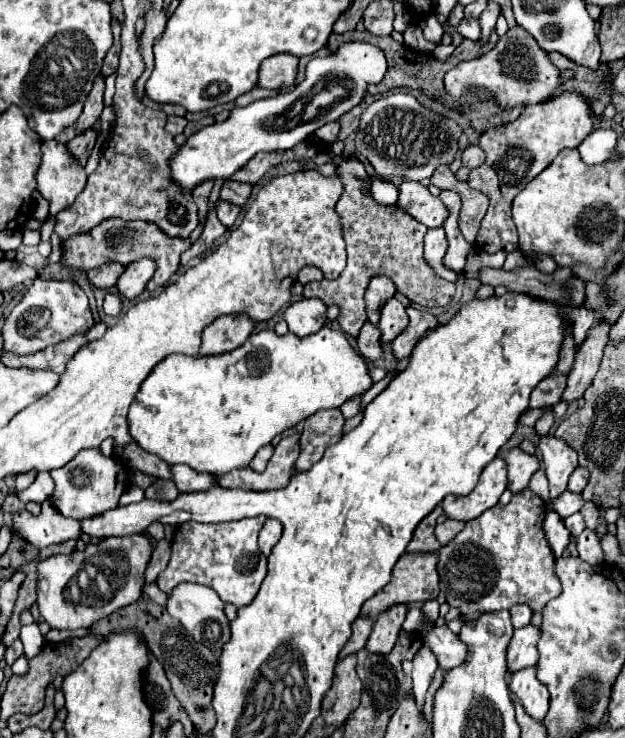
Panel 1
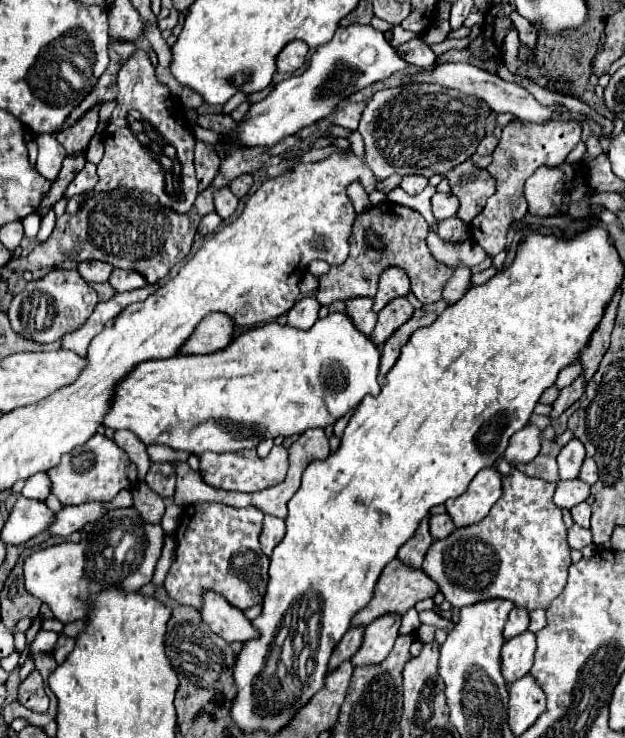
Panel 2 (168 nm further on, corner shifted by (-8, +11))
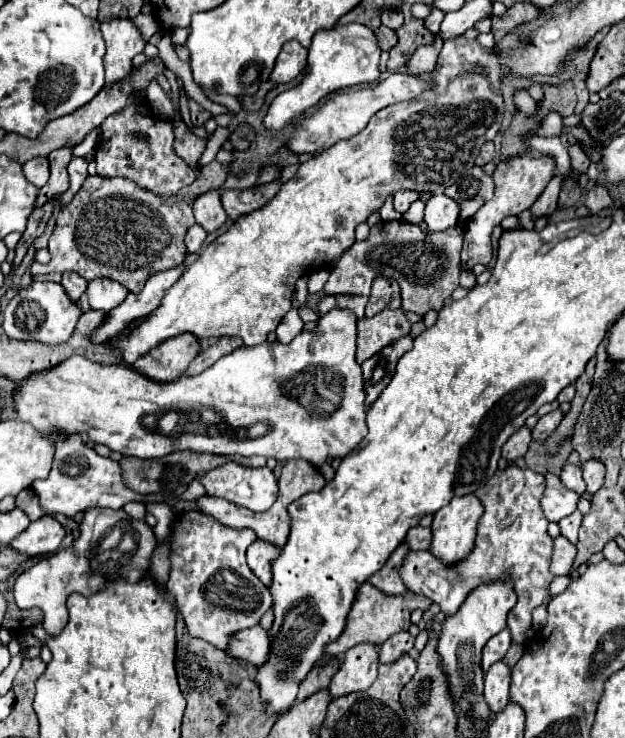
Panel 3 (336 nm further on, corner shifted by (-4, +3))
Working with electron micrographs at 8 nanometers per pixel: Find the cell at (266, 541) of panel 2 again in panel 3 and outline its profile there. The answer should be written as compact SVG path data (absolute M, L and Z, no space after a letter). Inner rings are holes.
M255 541L247 549L247 565L253 569L253 573L261 579L265 587L271 587L273 573L271 573L271 563L279 557L279 549L275 545L267 545L265 541Z

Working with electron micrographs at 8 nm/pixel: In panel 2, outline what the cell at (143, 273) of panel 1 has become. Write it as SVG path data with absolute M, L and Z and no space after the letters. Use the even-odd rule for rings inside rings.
M113 269L111 277L109 277L109 283L113 285L113 289L117 293L123 293L123 291L133 291L133 289L141 289L147 285L145 277L137 271L127 271L127 269Z

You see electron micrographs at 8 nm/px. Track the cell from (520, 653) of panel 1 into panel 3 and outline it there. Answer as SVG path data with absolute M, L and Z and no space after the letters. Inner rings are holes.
M503 661L491 665L491 669L485 673L483 697L491 713L503 711L505 705L509 703L509 693L507 693L509 681L511 681L511 669Z

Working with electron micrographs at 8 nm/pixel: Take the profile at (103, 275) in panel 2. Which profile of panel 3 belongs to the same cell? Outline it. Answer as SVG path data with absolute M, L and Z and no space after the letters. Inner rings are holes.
M63 273L63 279L61 279L61 287L65 289L65 293L67 293L67 297L71 299L71 301L77 301L83 293L85 293L85 289L87 289L87 281L83 279L83 277L79 277L77 273Z

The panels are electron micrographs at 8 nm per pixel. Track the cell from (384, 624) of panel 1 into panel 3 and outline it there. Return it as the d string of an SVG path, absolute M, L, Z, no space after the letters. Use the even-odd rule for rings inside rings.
M357 645L355 649L349 649L343 655L337 673L331 677L329 683L331 699L369 689L377 677L377 667L379 657L375 645Z

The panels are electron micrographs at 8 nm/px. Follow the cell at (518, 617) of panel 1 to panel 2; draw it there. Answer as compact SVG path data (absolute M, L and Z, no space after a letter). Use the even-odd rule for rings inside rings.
M513 607L503 635L505 635L505 639L511 639L511 637L527 631L527 627L529 627L529 611L523 607Z

